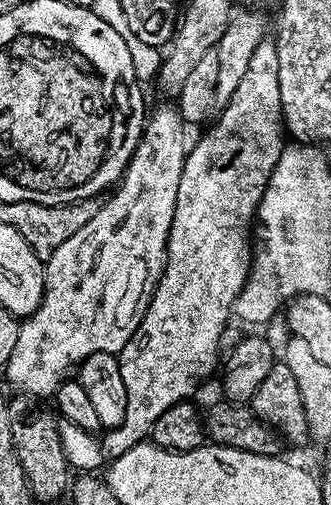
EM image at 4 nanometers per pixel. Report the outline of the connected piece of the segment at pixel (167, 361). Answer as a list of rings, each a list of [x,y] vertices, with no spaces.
[[[261,42],[252,53],[252,61],[248,64],[248,73],[244,73],[244,81],[240,81],[236,93],[232,93],[232,101],[228,101],[228,105],[221,108],[219,115],[222,116],[207,129],[206,136],[186,152],[186,164],[180,177],[180,189],[176,193],[176,209],[166,246],[166,262],[162,269],[162,277],[136,333],[132,333],[128,345],[124,345],[124,349],[118,355],[120,373],[124,377],[124,389],[128,389],[128,413],[124,421],[119,427],[109,428],[102,443],[97,439],[97,434],[87,433],[80,429],[80,425],[59,422],[60,445],[64,445],[64,457],[75,472],[97,472],[107,466],[108,460],[120,458],[124,453],[128,453],[128,449],[143,442],[149,436],[152,425],[156,425],[156,417],[160,417],[164,409],[172,409],[172,405],[189,400],[190,394],[213,371],[215,374],[219,366],[218,342],[226,331],[226,322],[231,322],[236,297],[246,284],[246,278],[252,274],[252,224],[264,197],[264,189],[276,169],[276,161],[280,161],[280,153],[284,146],[280,61],[278,48],[273,42]]]

